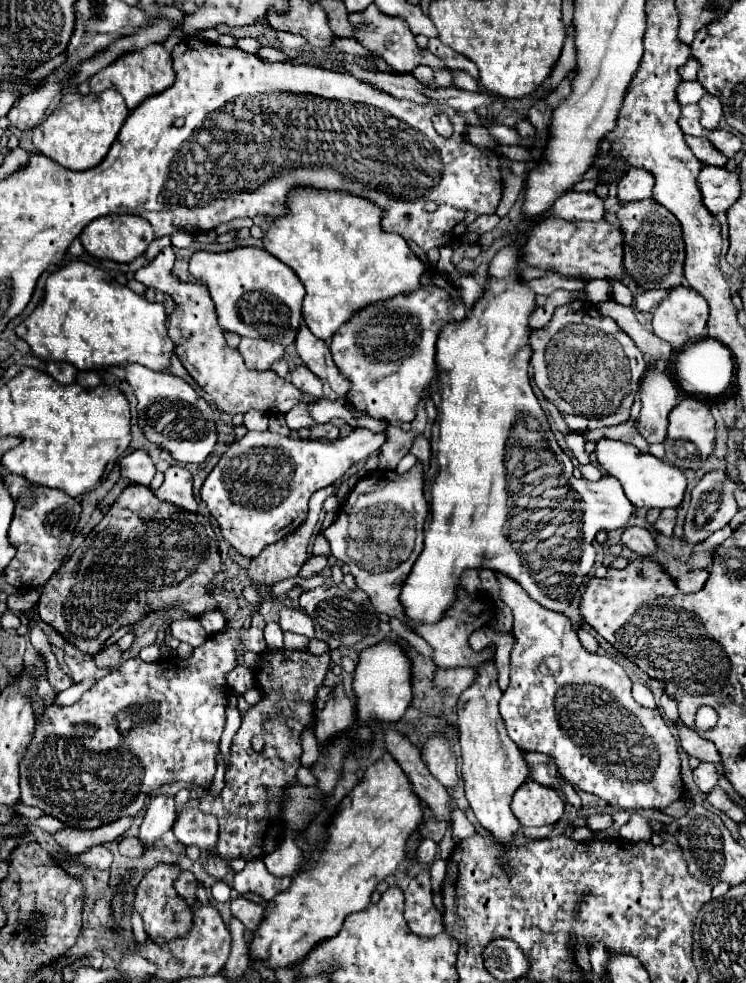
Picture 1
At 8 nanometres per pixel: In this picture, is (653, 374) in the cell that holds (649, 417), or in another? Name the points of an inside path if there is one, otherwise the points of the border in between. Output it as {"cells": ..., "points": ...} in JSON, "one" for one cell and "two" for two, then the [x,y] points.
{"cells":"one","points":[[650,396]]}

